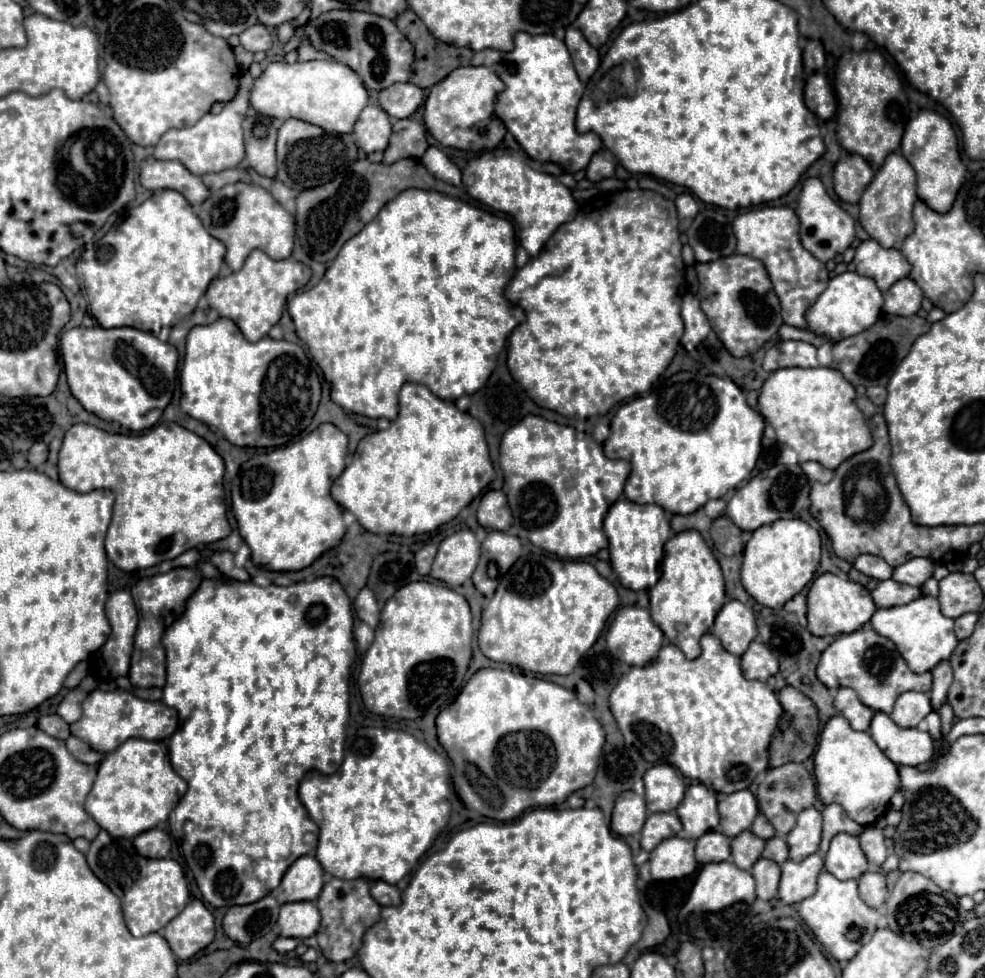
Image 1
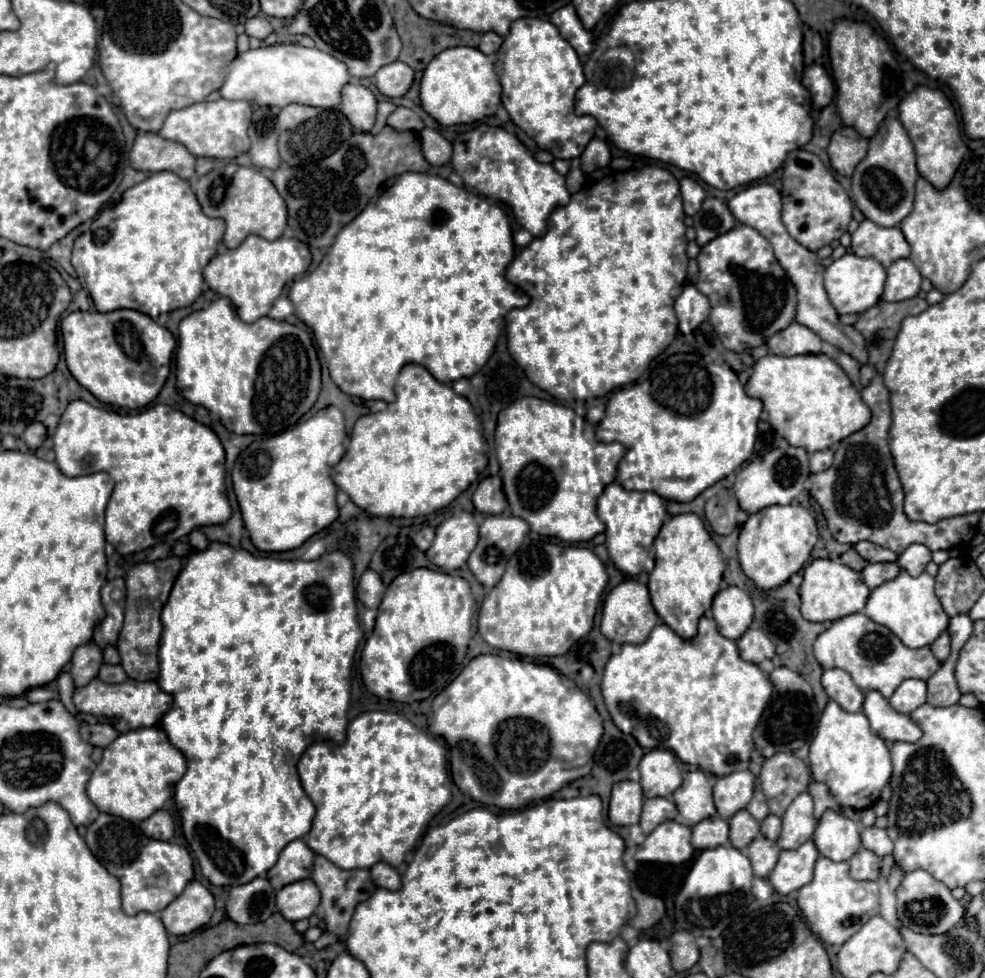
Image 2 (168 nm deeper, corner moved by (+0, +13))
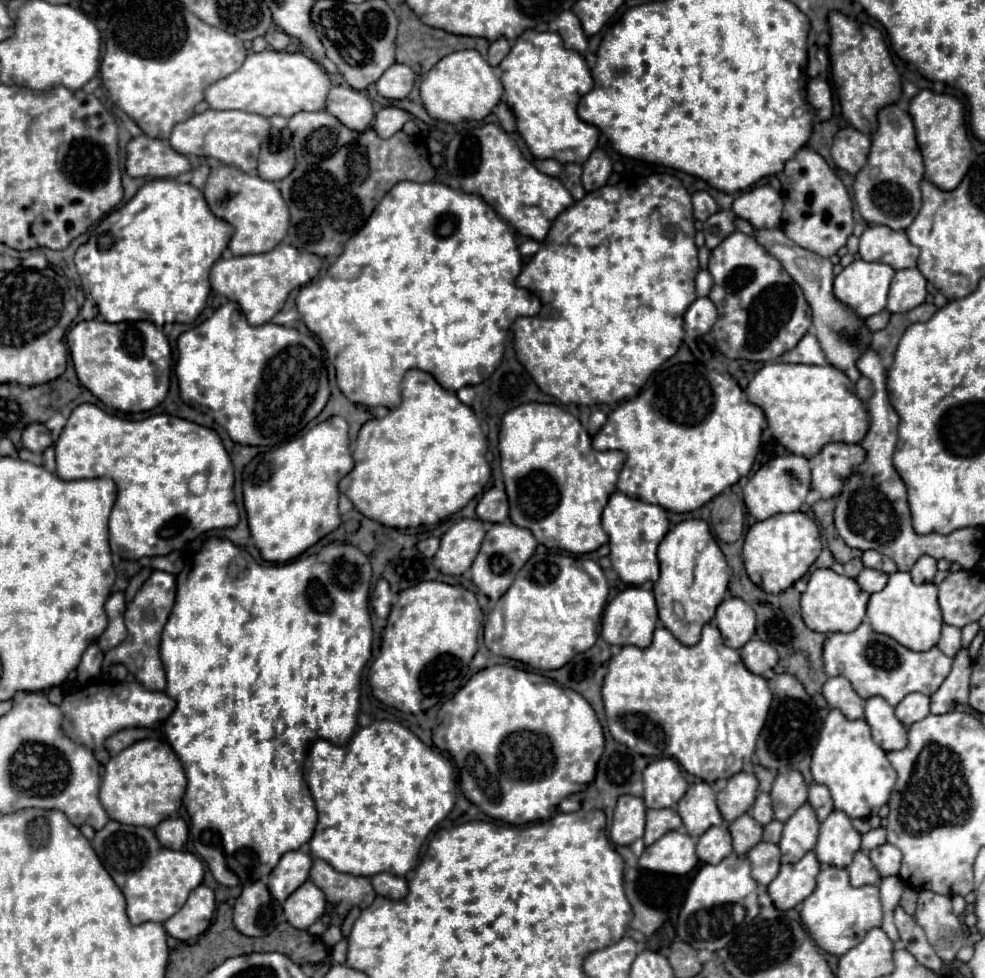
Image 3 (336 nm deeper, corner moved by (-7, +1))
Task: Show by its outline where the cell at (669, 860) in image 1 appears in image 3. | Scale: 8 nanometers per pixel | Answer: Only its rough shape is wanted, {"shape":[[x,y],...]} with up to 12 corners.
{"shape":[[667,832],[645,848],[639,866],[689,874],[697,866],[695,840]]}

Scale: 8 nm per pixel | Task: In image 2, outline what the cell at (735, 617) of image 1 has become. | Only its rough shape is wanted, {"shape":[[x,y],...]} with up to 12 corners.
{"shape":[[720,590],[712,618],[720,634],[738,640],[754,618],[748,592]]}

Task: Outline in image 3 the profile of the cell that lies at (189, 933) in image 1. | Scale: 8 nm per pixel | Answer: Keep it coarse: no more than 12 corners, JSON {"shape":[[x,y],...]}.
{"shape":[[199,884],[165,922],[177,940],[201,936],[213,918],[215,894]]}

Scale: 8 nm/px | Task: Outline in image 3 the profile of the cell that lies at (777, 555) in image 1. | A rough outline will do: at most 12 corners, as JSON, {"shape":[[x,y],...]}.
{"shape":[[803,512],[745,534],[743,564],[765,592],[793,586],[821,552]]}

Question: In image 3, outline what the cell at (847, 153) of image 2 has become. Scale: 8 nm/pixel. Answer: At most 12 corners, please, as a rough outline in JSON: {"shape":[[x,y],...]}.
{"shape":[[853,126],[841,128],[831,146],[837,168],[857,174],[871,140]]}

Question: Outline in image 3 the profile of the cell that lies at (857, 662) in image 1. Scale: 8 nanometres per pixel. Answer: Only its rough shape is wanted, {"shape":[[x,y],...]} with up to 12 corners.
{"shape":[[873,632],[831,634],[829,676],[897,706],[931,696],[953,658],[913,652]]}

